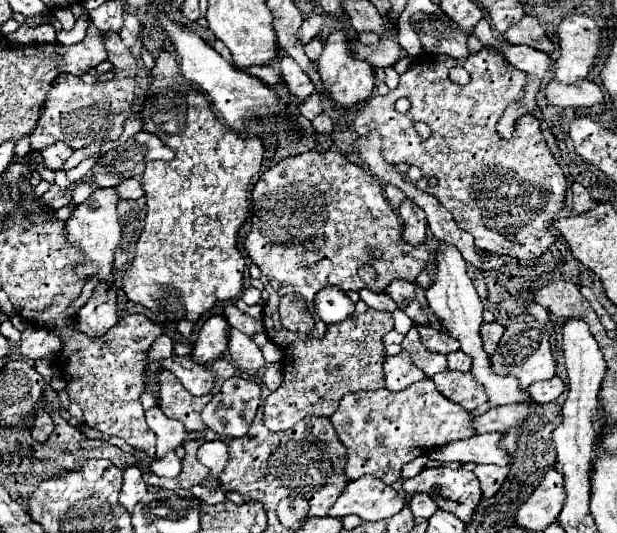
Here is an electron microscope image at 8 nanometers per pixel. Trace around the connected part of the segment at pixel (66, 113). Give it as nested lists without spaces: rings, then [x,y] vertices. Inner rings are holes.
[[[109,33],[105,37],[105,49],[113,67],[119,71],[115,81],[107,83],[83,83],[75,79],[75,75],[59,75],[57,85],[47,93],[43,115],[37,121],[37,127],[31,135],[31,149],[41,151],[43,147],[53,145],[55,141],[67,143],[71,149],[81,149],[93,141],[115,141],[123,133],[123,121],[129,117],[133,109],[133,89],[135,89],[135,57],[123,45],[121,37]],[[125,53],[125,57],[123,57]],[[131,71],[127,77],[125,73]]]

